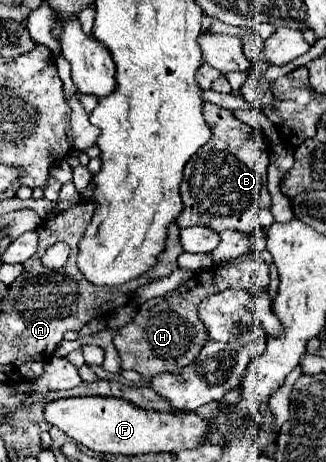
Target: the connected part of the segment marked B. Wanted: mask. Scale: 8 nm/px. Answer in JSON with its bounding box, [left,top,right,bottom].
[177,102,271,234]

